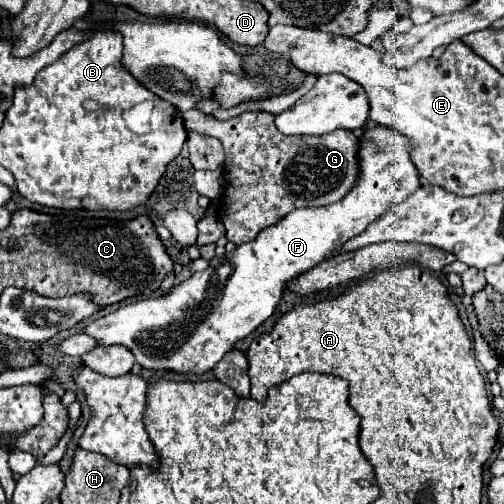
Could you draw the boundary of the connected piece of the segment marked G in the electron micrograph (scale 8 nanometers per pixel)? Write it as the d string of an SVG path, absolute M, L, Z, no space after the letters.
M196 108L182 114L184 126L200 134L214 136L222 142L225 152L224 161L224 206L223 193L220 198L220 220L226 226L226 236L234 244L250 242L258 236L260 230L274 226L294 208L316 208L342 200L356 184L360 166L358 166L358 136L352 130L334 130L324 136L314 138L294 138L284 136L274 126L274 116L270 112L242 112L230 120L216 120L198 112Z

